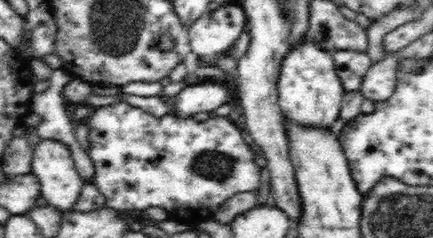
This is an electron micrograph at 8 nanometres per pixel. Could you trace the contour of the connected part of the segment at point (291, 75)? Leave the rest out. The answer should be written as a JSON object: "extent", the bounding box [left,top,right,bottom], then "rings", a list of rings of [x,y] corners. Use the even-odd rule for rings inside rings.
{"extent":[278,38,344,129],"rings":[[[305,38],[303,42],[295,42],[291,52],[281,60],[278,97],[283,117],[287,121],[301,127],[319,126],[319,129],[331,129],[335,120],[340,118],[344,86],[332,60],[332,51],[321,50],[309,38]]]}

